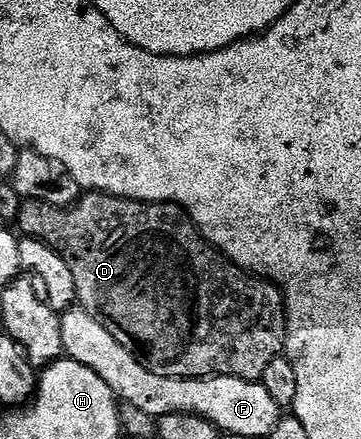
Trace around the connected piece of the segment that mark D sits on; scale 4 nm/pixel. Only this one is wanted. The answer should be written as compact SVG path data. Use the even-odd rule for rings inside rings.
M102 193L84 194L72 207L54 207L36 199L28 199L19 211L17 220L18 230L24 236L48 243L57 253L61 253L61 257L65 257L65 265L69 265L69 270L73 272L73 281L77 281L77 303L82 310L88 311L94 318L111 315L113 321L119 319L119 323L131 331L127 335L129 343L126 343L125 349L129 349L129 353L133 353L133 357L137 357L137 361L141 361L145 369L157 373L157 377L170 379L211 379L215 375L224 375L250 383L260 382L269 363L279 357L279 343L283 343L283 307L279 307L279 295L275 295L275 291L271 291L267 283L255 283L255 279L239 275L239 271L231 267L227 256L211 250L209 241L195 235L191 226L191 216L177 203L171 207L151 207L151 211L147 211L147 207L139 207L139 203L119 203L119 199L110 199Z

